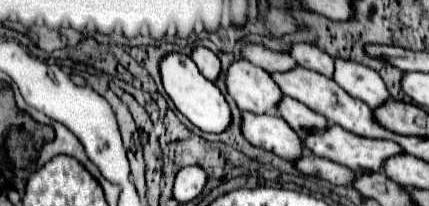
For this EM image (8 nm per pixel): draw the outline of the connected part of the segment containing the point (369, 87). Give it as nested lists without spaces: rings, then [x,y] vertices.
[[[335,59],[333,79],[351,95],[365,101],[371,109],[383,105],[389,99],[387,87],[377,71],[347,59]]]

